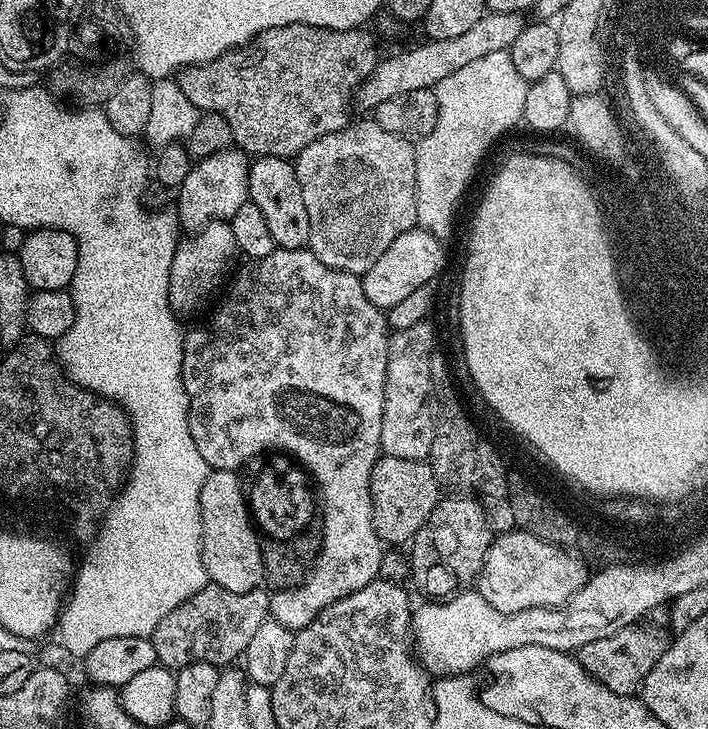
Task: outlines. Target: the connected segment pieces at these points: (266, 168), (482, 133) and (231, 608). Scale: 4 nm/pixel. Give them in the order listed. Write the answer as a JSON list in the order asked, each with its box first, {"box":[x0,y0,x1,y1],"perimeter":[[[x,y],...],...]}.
[{"box":[248,156,310,250],"perimeter":[[[282,156],[255,157],[248,166],[248,199],[263,214],[276,247],[290,250],[308,248],[310,218],[306,215],[302,186],[298,186],[296,166],[291,159]]]},{"box":[415,51,529,241],"perimeter":[[[511,51],[485,54],[442,78],[434,89],[440,107],[434,130],[415,141],[416,222],[434,238],[447,241],[456,220],[456,207],[480,164],[499,136],[524,118],[529,81],[518,74]]]},{"box":[151,582,270,670],"perimeter":[[[209,582],[202,590],[198,590],[198,594],[194,594],[190,598],[186,598],[186,602],[182,602],[182,606],[174,606],[174,610],[170,610],[170,614],[166,614],[166,618],[162,618],[162,622],[158,622],[156,629],[152,631],[151,641],[154,646],[154,654],[157,661],[168,669],[179,670],[190,666],[194,662],[210,662],[217,666],[232,666],[243,657],[246,646],[250,646],[250,637],[258,630],[258,626],[262,626],[264,620],[269,619],[268,611],[270,610],[270,595],[263,587],[250,590],[246,594],[234,594],[234,590],[222,590],[222,586]]]}]

